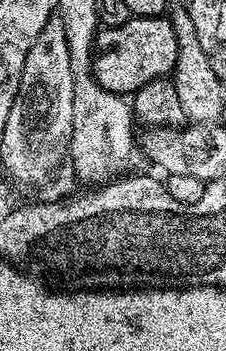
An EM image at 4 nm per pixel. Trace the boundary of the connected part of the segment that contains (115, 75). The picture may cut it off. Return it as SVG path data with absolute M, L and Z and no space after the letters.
M131 17L119 27L102 27L94 37L94 76L105 91L123 97L148 81L169 76L177 59L176 33L166 17Z

